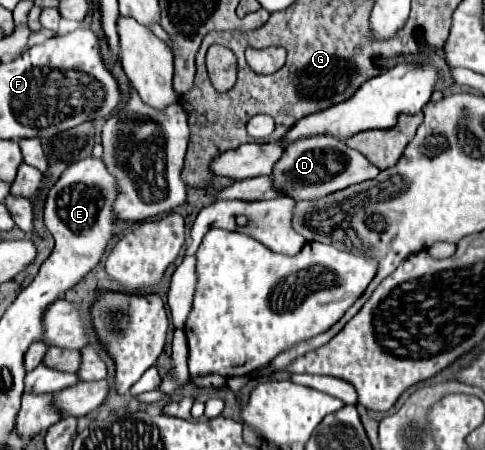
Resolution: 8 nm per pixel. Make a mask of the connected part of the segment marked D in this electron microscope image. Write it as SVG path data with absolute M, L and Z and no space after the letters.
M329 134L299 138L285 148L279 166L273 170L273 182L279 190L285 190L287 196L295 200L313 200L319 196L327 196L331 192L343 190L347 186L373 180L381 170L373 166L359 150L349 148L343 140L333 138Z

